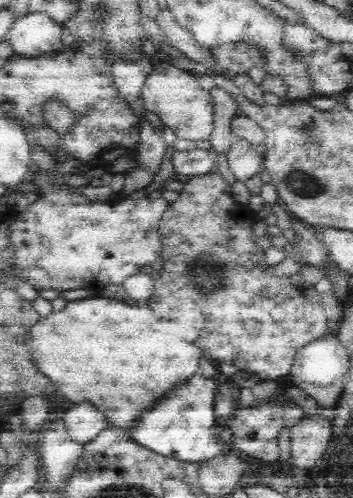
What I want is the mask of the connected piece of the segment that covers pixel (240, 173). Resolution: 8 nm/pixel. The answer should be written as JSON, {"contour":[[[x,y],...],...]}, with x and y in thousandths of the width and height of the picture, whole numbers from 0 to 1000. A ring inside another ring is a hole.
{"contour":[[[686,279],[663,281],[643,307],[652,343],[674,365],[711,363],[745,345],[748,313],[731,309],[717,293]]]}

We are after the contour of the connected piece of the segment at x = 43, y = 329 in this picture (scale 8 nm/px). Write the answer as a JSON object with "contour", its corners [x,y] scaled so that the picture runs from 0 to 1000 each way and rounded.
{"contour":[[[252,596],[198,604],[170,627],[147,622],[130,639],[85,657],[68,689],[88,723],[119,751],[147,763],[164,791],[210,811],[266,811],[306,847],[340,859],[346,847],[380,847],[402,815],[450,805],[479,785],[470,775],[493,779],[493,767],[527,767],[567,739],[561,723],[575,715],[567,697],[493,671],[482,655],[496,659],[496,649],[442,639],[422,614],[363,614],[326,600]]]}

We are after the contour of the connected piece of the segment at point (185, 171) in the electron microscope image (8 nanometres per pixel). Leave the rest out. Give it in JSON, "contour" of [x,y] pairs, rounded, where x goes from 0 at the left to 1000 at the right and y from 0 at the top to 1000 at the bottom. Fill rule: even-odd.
{"contour":[[[598,297],[592,303],[550,299],[510,303],[496,299],[487,329],[507,357],[555,355],[592,349],[615,337],[618,309]]]}

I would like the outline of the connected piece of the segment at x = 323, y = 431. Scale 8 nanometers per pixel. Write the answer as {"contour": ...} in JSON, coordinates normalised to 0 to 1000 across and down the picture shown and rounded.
{"contour":[[[912,833],[873,835],[827,855],[822,932],[839,940],[895,940],[943,880],[943,847]]]}

